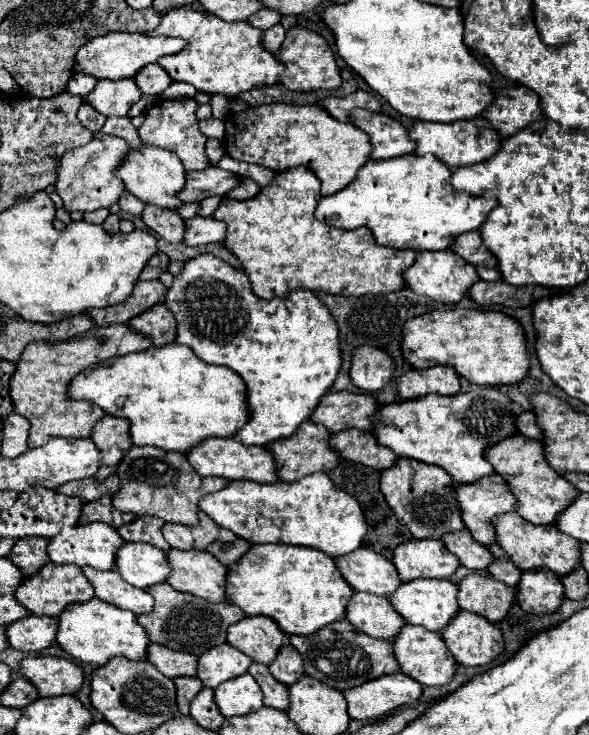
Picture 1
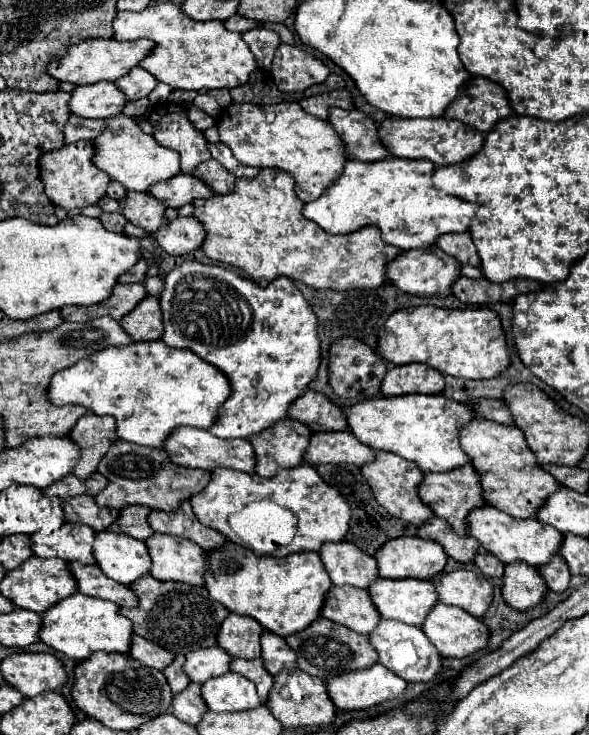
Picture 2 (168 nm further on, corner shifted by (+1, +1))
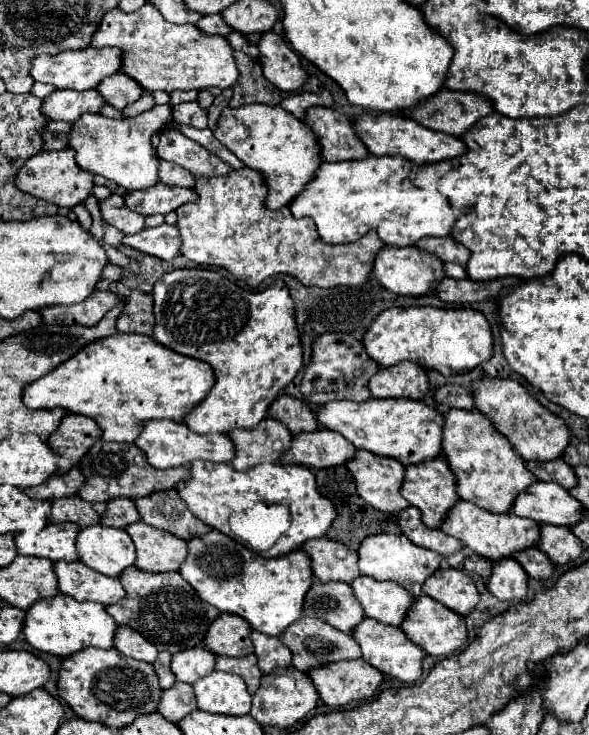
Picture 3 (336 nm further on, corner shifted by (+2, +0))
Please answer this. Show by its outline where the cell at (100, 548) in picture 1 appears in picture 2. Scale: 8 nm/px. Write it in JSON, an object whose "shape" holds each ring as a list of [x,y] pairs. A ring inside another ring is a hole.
{"shape":[[[63,519],[61,526],[43,526],[37,530],[33,540],[33,552],[39,558],[61,558],[65,562],[83,562],[95,564],[91,546],[95,542],[97,532],[91,526],[72,524]]]}

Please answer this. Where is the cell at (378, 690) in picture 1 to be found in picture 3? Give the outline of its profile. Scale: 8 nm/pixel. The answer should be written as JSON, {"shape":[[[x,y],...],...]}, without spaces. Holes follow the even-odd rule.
{"shape":[[[350,659],[350,661],[338,661],[328,663],[326,667],[314,667],[314,671],[306,671],[310,681],[314,683],[320,699],[328,707],[342,707],[350,701],[368,701],[376,693],[378,685],[382,683],[382,673],[364,663],[362,659]]]}

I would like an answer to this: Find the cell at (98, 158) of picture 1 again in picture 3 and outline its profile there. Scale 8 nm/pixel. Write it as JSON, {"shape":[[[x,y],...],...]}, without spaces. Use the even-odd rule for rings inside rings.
{"shape":[[[62,149],[62,151],[40,151],[38,155],[30,157],[26,165],[20,167],[14,183],[18,183],[18,189],[22,193],[34,195],[58,207],[74,207],[78,203],[84,203],[84,199],[92,193],[92,187],[94,187],[92,179],[94,175],[80,169],[78,163],[74,161],[74,151]]]}

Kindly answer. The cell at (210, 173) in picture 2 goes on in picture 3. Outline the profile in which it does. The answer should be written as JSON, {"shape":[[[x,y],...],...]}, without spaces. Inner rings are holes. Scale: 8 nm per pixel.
{"shape":[[[156,105],[152,111],[146,111],[144,115],[138,115],[134,119],[108,119],[98,113],[86,113],[82,115],[82,119],[76,119],[72,123],[68,147],[76,151],[76,163],[84,171],[116,181],[120,187],[128,191],[146,189],[150,185],[156,185],[158,181],[166,185],[194,187],[194,179],[190,171],[174,163],[160,161],[150,145],[152,135],[162,131],[170,119],[172,119],[172,111],[168,105]]]}

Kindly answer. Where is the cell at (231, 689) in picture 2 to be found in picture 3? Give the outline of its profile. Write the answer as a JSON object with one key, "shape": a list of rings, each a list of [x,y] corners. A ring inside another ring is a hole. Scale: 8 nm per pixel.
{"shape":[[[212,671],[210,675],[198,679],[194,685],[194,695],[198,709],[220,715],[248,715],[250,713],[250,693],[242,677]]]}

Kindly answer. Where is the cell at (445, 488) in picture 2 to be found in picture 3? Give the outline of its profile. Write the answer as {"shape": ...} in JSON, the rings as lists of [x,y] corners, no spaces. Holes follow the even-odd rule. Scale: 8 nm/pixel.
{"shape":[[[442,457],[430,463],[418,463],[418,467],[406,467],[406,475],[404,475],[400,493],[410,505],[422,511],[422,521],[426,523],[426,527],[434,527],[434,529],[440,527],[446,513],[460,501],[460,497],[456,495],[456,477],[450,471],[448,461]]]}

